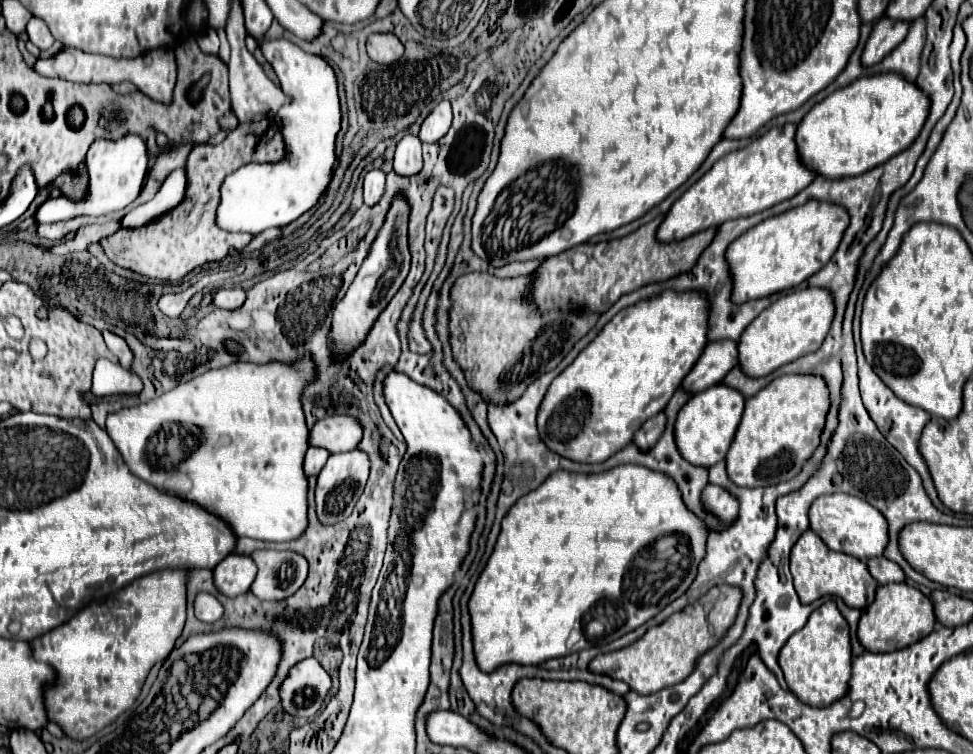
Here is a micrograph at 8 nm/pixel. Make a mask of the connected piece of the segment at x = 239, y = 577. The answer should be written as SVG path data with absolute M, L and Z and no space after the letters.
M227 555L215 569L213 569L213 583L219 593L227 597L237 597L249 591L255 579L257 567L251 557L245 555Z

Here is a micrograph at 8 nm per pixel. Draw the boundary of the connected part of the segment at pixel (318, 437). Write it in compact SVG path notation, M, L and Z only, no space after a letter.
M333 415L317 421L309 431L309 445L323 447L331 455L345 453L361 441L361 425L349 415Z

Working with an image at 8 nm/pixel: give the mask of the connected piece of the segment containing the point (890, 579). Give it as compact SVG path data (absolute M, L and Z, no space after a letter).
M873 557L873 559L867 559L867 569L869 573L873 575L873 579L879 583L879 585L885 585L885 583L901 583L905 579L901 567L885 557Z

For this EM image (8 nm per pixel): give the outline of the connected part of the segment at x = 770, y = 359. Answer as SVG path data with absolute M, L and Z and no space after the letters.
M819 287L801 289L777 299L769 305L757 319L749 323L743 331L737 351L739 351L739 367L747 377L765 377L779 369L781 365L807 355L809 351L817 351L821 347L821 339L825 339L825 331L829 331L829 323L833 321L833 299L829 299L827 291Z

